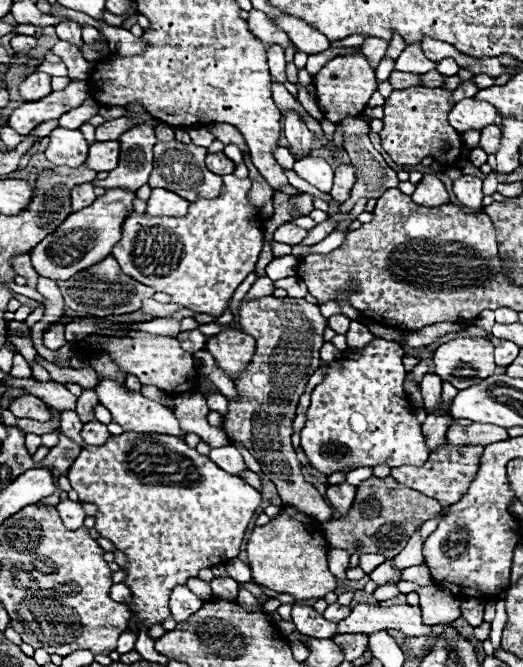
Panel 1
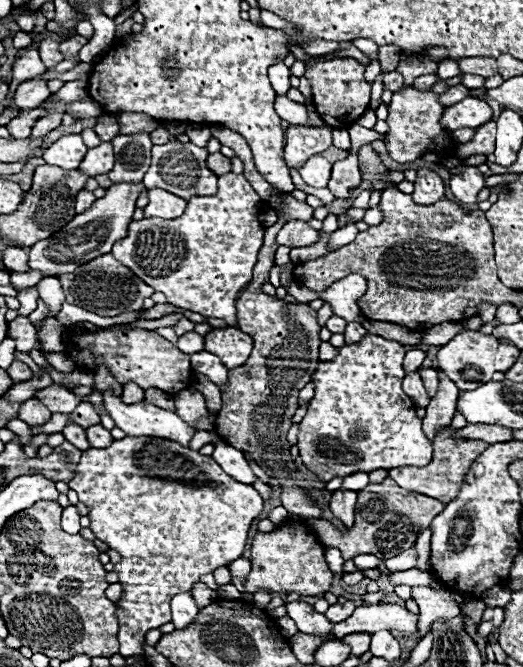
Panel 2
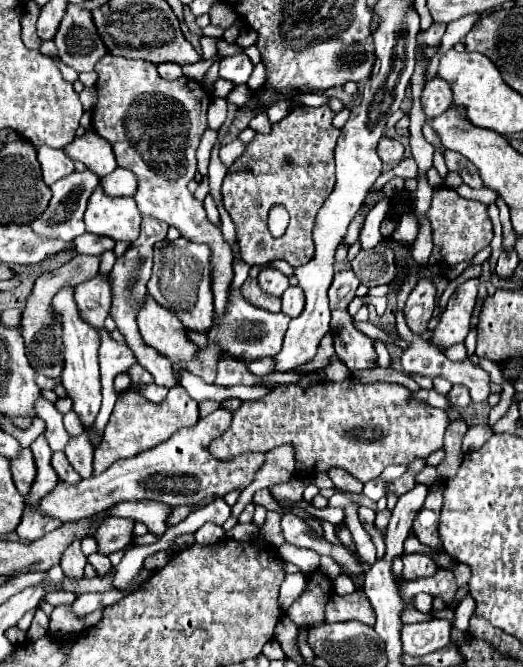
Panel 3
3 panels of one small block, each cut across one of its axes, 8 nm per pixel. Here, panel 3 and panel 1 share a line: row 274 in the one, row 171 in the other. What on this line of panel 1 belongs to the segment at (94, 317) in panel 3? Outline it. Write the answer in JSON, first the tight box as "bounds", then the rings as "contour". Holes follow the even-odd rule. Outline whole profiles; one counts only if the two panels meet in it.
{"bounds":[86,140,120,172],"contour":[[[116,140],[94,142],[90,146],[86,166],[96,170],[96,172],[108,172],[118,164],[118,150],[120,150],[120,146]]]}

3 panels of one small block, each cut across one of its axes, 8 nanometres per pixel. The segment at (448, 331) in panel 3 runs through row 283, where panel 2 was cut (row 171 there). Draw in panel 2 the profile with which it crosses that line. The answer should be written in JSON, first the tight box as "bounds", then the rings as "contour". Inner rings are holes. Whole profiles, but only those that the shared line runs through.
{"bounds":[450,166,484,204],"contour":[[[468,166],[462,174],[454,174],[450,178],[452,194],[464,204],[478,204],[478,192],[484,188],[484,176],[478,168]]]}

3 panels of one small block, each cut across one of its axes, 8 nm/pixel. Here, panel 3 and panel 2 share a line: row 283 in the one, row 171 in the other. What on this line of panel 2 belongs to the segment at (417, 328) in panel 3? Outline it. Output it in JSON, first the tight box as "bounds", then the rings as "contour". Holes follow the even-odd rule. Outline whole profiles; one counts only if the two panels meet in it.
{"bounds":[412,168,444,204],"contour":[[[418,168],[418,178],[414,182],[414,194],[412,200],[416,204],[434,204],[444,198],[444,182],[436,172],[430,168]]]}

